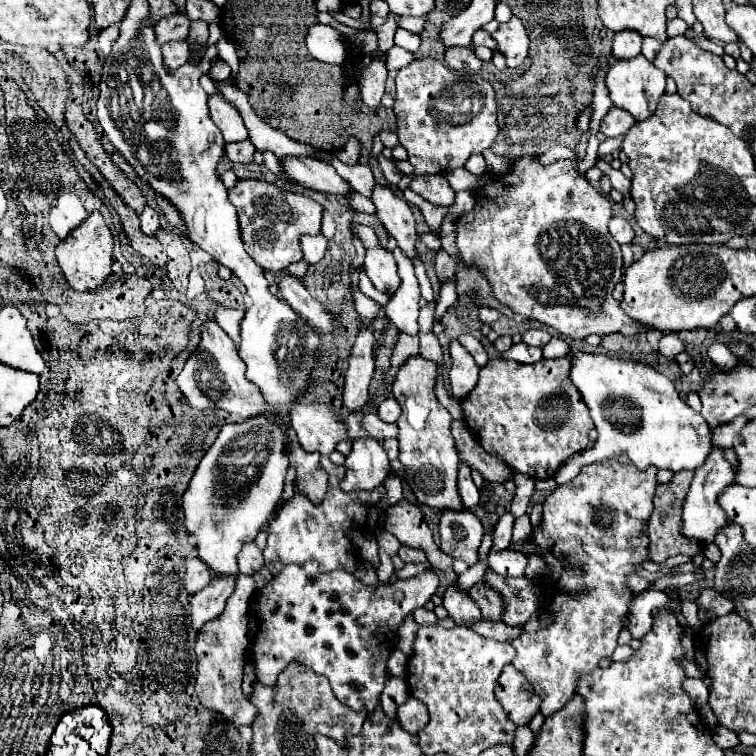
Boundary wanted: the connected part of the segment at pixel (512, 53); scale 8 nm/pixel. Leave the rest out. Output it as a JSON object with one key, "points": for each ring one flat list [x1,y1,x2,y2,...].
{"points":[[512,16,506,24,500,24,492,36,498,42,498,52,506,56,506,64,510,68,520,66,528,54,528,44,530,44,522,20,518,20,518,16]]}

